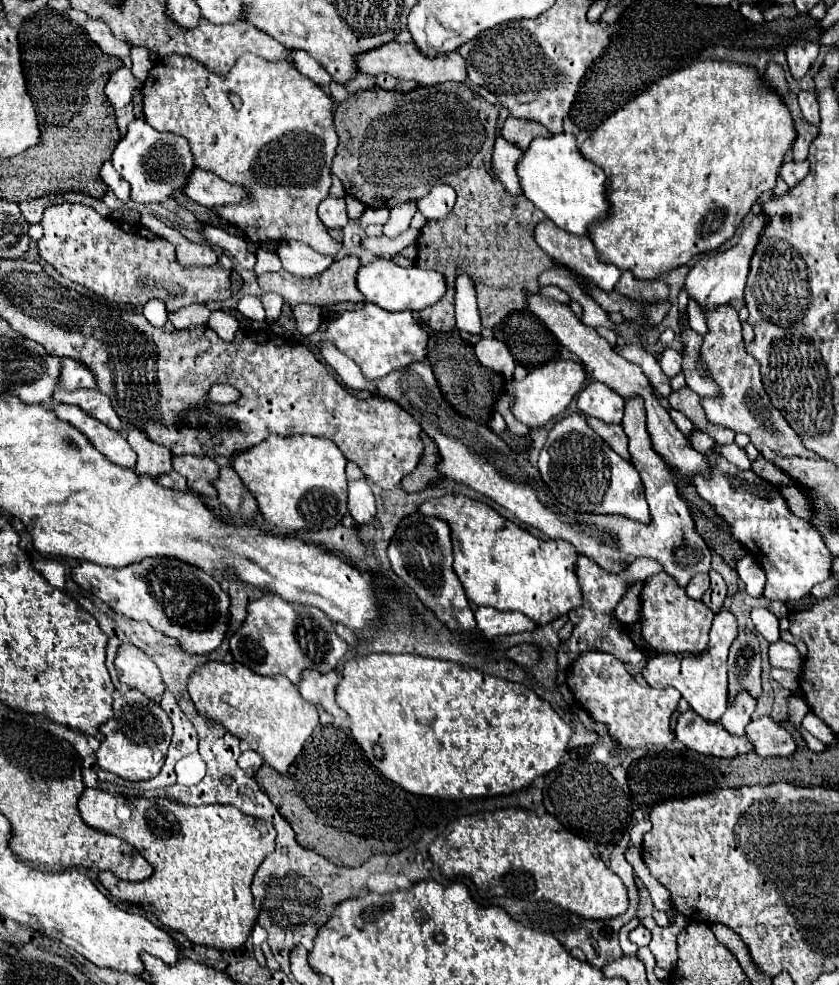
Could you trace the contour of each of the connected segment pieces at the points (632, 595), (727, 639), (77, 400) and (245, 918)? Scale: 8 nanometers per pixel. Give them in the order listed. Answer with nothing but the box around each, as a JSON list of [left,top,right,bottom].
[[613,584,643,624],[641,608,737,722],[53,388,123,430],[79,788,275,950]]

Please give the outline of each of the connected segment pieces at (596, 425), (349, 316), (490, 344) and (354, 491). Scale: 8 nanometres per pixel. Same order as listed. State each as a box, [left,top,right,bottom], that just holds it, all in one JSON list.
[[587,418,629,460],[309,302,429,381],[475,338,515,380],[349,478,375,526]]

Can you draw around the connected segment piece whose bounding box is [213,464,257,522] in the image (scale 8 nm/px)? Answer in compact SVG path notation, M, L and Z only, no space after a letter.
M231 464L221 466L219 470L219 478L213 484L217 494L219 494L219 502L231 510L233 518L239 518L239 522L249 522L245 518L251 518L257 510L257 500L255 496L243 486L241 478L235 474Z

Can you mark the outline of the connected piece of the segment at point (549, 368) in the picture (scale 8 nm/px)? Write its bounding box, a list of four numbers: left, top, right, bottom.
[507,360,587,428]

